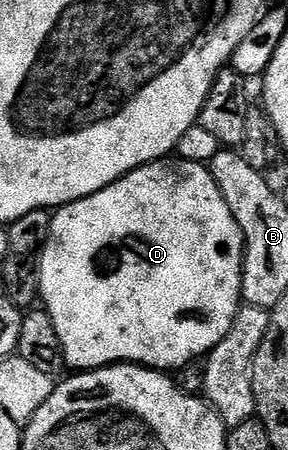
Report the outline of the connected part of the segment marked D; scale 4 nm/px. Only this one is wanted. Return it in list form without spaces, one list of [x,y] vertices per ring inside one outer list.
[[[164,158],[154,160],[151,164],[142,164],[100,192],[58,209],[52,215],[51,233],[37,261],[37,271],[42,307],[53,318],[53,326],[57,326],[57,338],[61,338],[63,353],[72,369],[94,370],[126,362],[156,370],[177,370],[190,360],[206,357],[233,326],[243,295],[243,235],[208,165]]]

